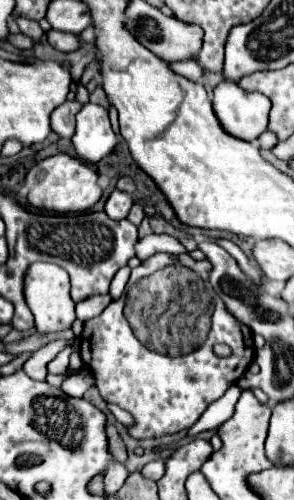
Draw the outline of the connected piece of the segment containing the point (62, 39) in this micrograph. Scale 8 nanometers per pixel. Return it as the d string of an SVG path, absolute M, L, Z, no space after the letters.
M51 30L47 34L49 34L49 44L55 46L57 50L61 50L61 52L73 52L73 50L81 48L81 40L79 40L77 34L57 32L57 30Z

